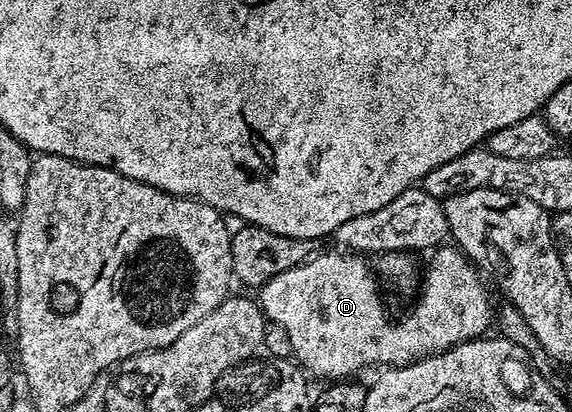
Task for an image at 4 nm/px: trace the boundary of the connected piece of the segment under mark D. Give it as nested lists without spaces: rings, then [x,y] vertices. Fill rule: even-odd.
[[[441,246],[432,253],[433,261],[430,262],[429,268],[424,269],[423,283],[419,288],[419,295],[416,297],[417,305],[406,314],[402,320],[388,320],[385,317],[385,304],[381,301],[383,297],[382,289],[379,287],[379,281],[371,267],[370,261],[364,255],[354,254],[348,250],[336,250],[337,252],[318,251],[316,254],[304,260],[299,266],[295,266],[291,270],[283,270],[283,274],[275,274],[275,278],[271,278],[271,282],[267,282],[259,290],[259,303],[261,310],[265,314],[266,321],[283,326],[283,330],[287,330],[287,338],[291,338],[291,346],[293,347],[293,356],[303,367],[306,373],[314,372],[317,376],[330,376],[328,379],[333,382],[341,382],[346,378],[353,378],[357,371],[364,364],[385,364],[381,366],[400,366],[402,364],[414,364],[416,360],[424,360],[427,356],[436,356],[438,352],[446,352],[448,348],[455,344],[462,344],[464,340],[476,340],[484,337],[490,331],[491,321],[495,316],[495,308],[489,305],[489,292],[485,289],[482,273],[475,267],[474,261],[470,260],[460,248],[456,246]]]

